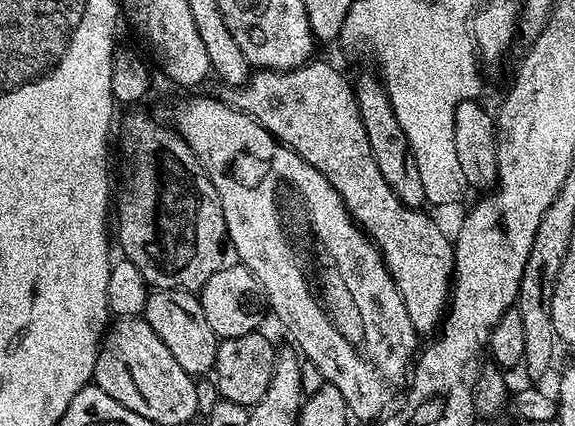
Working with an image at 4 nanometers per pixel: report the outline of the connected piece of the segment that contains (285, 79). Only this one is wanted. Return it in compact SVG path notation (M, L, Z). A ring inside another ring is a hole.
M311 60L298 69L289 69L283 73L275 69L255 72L245 85L233 90L232 104L240 112L255 117L277 141L296 151L300 159L316 167L316 171L320 171L320 175L324 175L324 179L336 187L340 199L346 204L346 210L382 252L384 263L390 268L390 274L394 276L396 287L404 299L404 307L408 307L408 319L412 319L412 327L420 335L433 334L443 320L452 292L454 246L451 238L446 238L445 231L426 211L402 205L400 199L396 199L392 187L384 183L384 175L380 175L380 167L376 167L376 159L372 159L372 147L368 147L368 135L360 119L360 107L356 103L351 78L333 69L328 62L318 60Z

